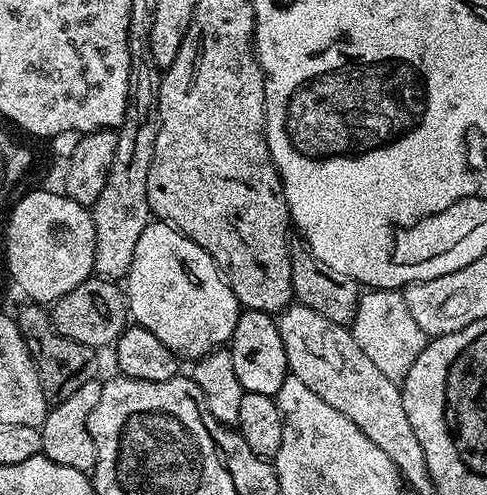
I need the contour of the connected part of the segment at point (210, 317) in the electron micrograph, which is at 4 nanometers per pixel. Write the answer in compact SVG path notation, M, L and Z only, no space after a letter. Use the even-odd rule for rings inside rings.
M152 219L148 221L141 239L137 239L137 248L133 250L133 263L125 278L125 296L130 316L134 324L145 327L165 343L180 358L198 359L213 349L226 346L237 327L241 312L239 300L233 295L227 278L223 276L215 260L193 239L180 233L166 221Z

